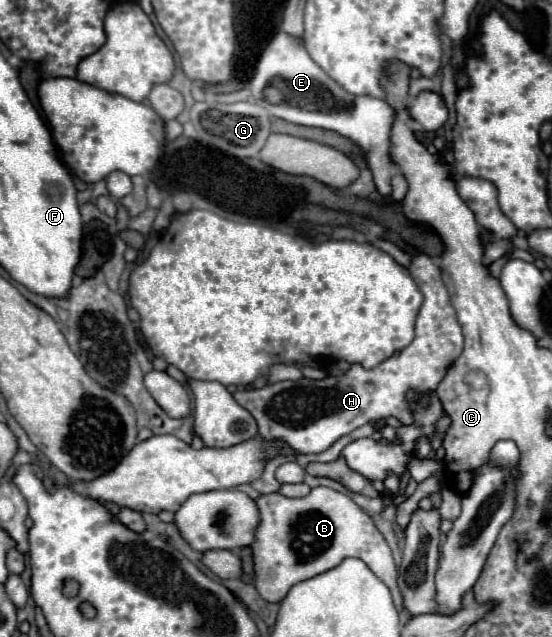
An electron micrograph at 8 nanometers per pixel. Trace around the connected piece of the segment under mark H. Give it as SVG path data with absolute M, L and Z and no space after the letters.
M423 253L413 255L407 269L423 293L423 305L415 323L415 339L405 349L387 357L373 369L353 363L345 373L329 375L319 381L303 377L299 381L279 381L261 389L243 389L233 393L235 401L255 419L257 437L261 441L281 441L281 445L287 443L295 455L311 455L323 453L339 437L365 423L375 423L383 417L397 417L401 423L413 421L407 409L405 391L437 389L447 373L447 365L461 355L463 333L455 319L455 309L451 307L435 259Z

